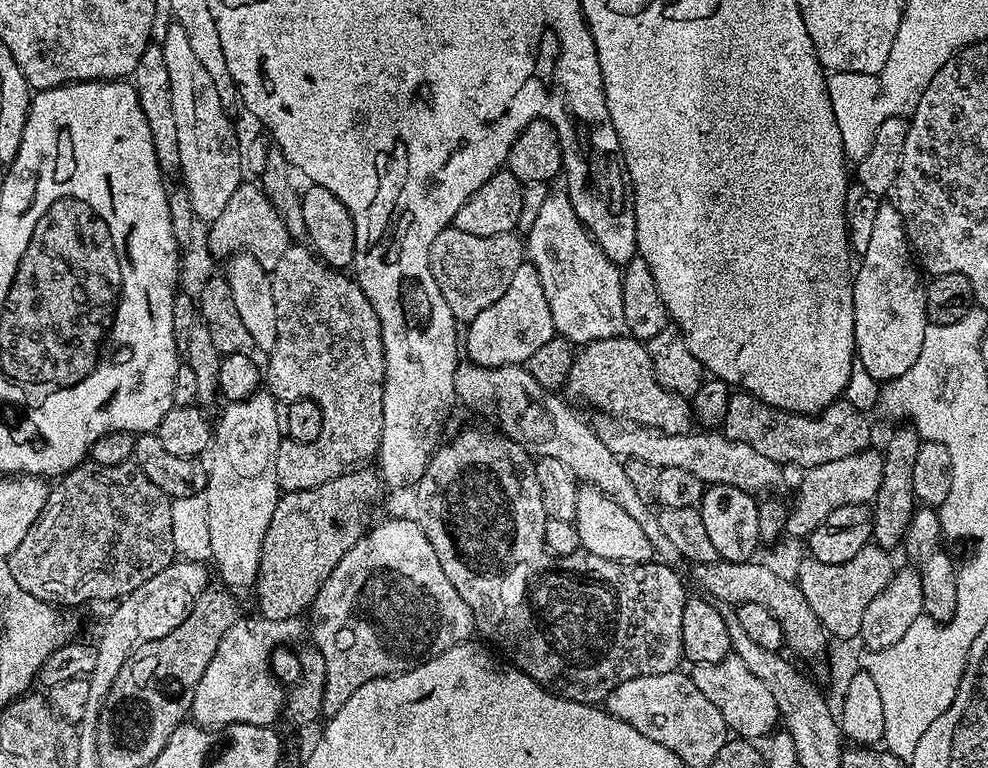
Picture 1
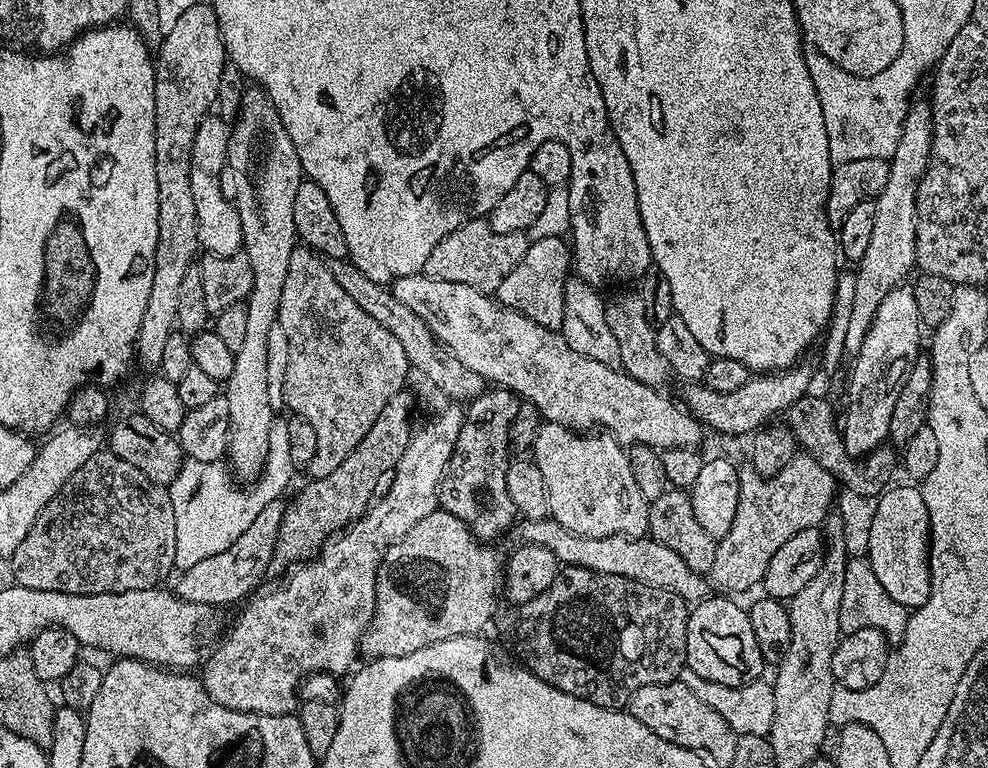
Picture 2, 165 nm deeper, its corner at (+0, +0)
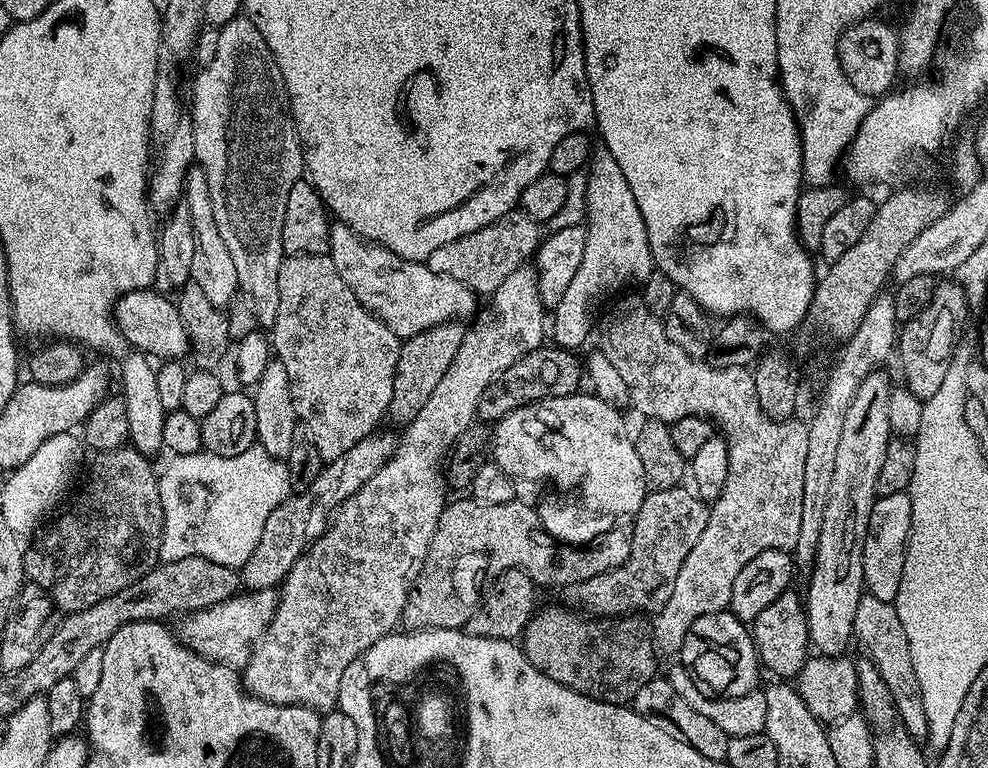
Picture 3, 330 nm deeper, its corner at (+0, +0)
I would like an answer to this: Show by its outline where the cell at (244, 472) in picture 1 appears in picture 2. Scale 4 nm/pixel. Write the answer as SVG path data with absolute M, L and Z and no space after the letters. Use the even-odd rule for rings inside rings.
M248 86L240 100L236 125L228 134L228 161L220 175L222 190L232 201L242 222L244 247L242 254L250 262L254 282L247 301L246 335L242 347L236 351L234 374L226 381L226 395L230 402L230 438L227 463L237 481L259 480L270 446L274 410L266 391L266 334L277 327L282 286L286 286L286 269L290 254L298 246L294 230L294 194L302 179L298 150L274 110L274 102L259 86Z

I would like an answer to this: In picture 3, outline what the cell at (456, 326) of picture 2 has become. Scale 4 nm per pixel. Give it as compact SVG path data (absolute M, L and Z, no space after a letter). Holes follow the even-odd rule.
M345 224L331 225L326 255L334 262L334 270L342 274L342 282L354 290L358 302L365 304L398 337L407 338L439 324L464 322L476 312L477 293L465 284L430 270L427 263L404 260L381 244L362 239Z

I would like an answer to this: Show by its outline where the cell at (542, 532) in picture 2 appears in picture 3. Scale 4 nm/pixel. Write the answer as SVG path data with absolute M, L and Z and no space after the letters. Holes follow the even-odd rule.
M471 498L456 500L453 504L452 501L445 503L438 518L438 526L434 530L434 538L430 542L428 556L411 581L402 617L403 627L408 630L463 629L471 616L479 611L482 593L489 587L490 582L511 568L520 568L537 586L545 584L548 588L564 590L573 584L581 584L598 574L608 572L611 568L622 566L622 562L630 558L632 534L627 527L613 526L608 532L602 533L595 546L576 547L572 544L563 544L543 528L537 509L528 504L531 503L520 498L498 506L479 504L477 500Z

